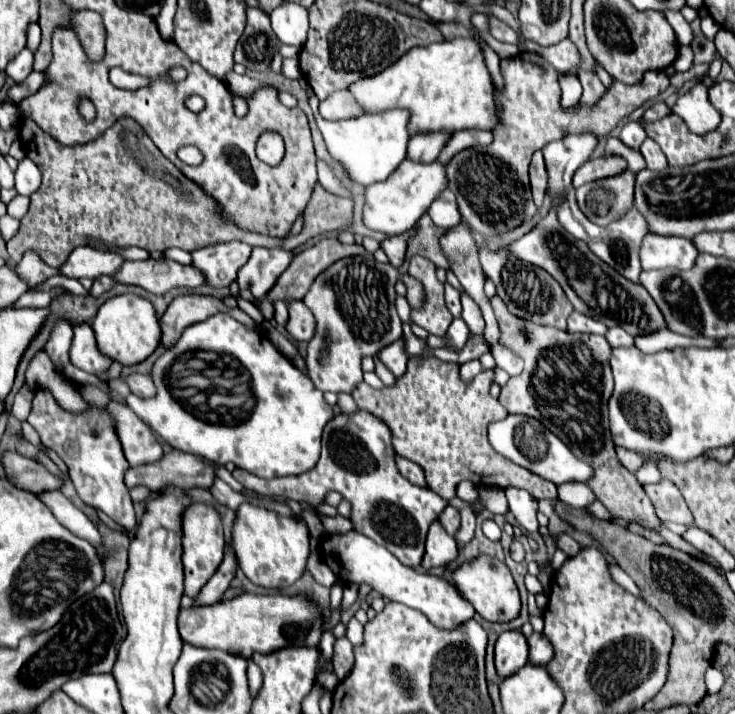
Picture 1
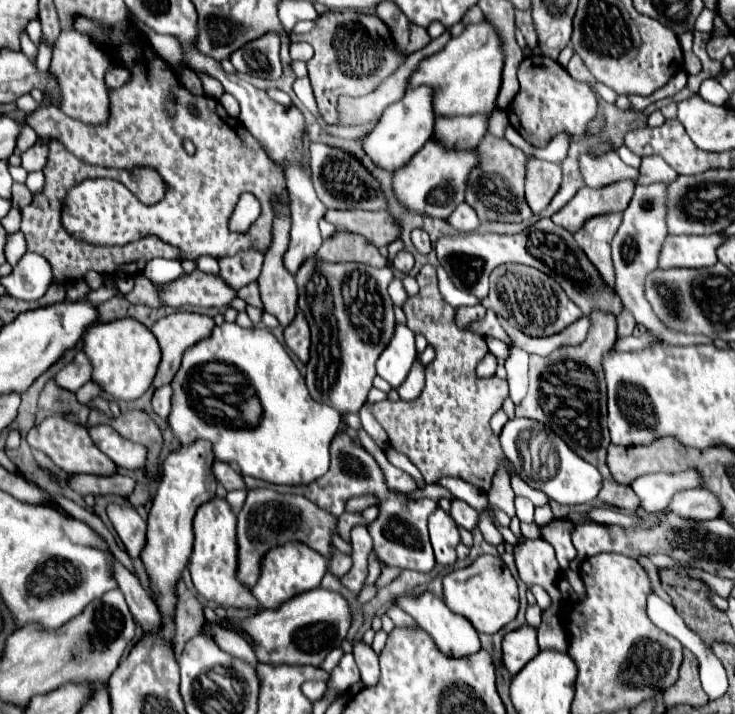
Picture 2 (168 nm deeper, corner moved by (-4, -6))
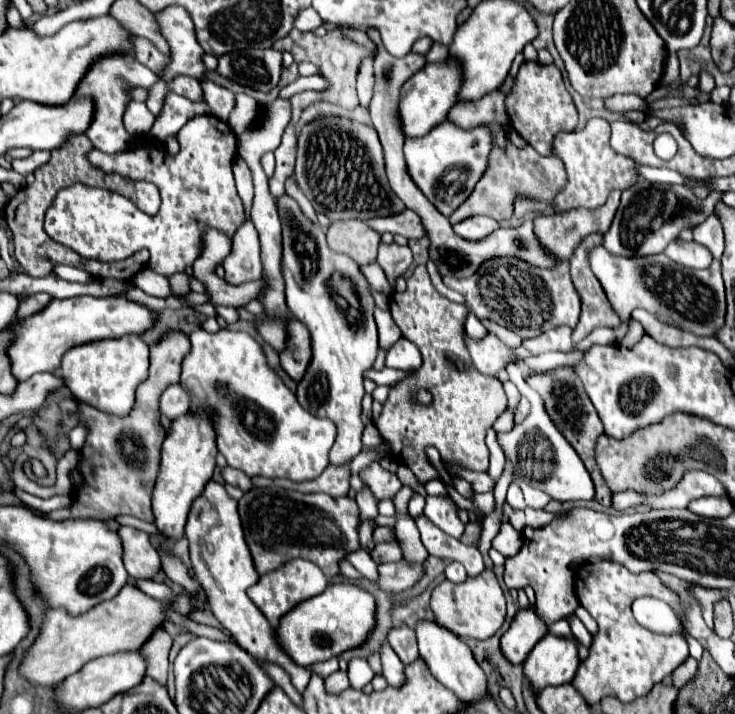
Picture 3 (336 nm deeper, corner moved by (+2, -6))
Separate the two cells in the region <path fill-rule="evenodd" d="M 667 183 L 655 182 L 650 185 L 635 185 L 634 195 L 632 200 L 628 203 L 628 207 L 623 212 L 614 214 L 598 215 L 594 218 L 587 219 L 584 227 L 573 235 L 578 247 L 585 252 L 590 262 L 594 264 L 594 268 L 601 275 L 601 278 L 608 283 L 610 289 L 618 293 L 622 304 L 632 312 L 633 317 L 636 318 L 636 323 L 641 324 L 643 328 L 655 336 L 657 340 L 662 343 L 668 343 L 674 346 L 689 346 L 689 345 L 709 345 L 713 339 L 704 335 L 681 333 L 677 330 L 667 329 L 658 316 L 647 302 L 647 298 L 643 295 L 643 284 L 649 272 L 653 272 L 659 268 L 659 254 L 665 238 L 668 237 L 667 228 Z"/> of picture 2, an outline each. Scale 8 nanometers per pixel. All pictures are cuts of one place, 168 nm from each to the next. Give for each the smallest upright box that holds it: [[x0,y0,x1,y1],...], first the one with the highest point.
[[611,182,713,346],[573,212,623,291]]

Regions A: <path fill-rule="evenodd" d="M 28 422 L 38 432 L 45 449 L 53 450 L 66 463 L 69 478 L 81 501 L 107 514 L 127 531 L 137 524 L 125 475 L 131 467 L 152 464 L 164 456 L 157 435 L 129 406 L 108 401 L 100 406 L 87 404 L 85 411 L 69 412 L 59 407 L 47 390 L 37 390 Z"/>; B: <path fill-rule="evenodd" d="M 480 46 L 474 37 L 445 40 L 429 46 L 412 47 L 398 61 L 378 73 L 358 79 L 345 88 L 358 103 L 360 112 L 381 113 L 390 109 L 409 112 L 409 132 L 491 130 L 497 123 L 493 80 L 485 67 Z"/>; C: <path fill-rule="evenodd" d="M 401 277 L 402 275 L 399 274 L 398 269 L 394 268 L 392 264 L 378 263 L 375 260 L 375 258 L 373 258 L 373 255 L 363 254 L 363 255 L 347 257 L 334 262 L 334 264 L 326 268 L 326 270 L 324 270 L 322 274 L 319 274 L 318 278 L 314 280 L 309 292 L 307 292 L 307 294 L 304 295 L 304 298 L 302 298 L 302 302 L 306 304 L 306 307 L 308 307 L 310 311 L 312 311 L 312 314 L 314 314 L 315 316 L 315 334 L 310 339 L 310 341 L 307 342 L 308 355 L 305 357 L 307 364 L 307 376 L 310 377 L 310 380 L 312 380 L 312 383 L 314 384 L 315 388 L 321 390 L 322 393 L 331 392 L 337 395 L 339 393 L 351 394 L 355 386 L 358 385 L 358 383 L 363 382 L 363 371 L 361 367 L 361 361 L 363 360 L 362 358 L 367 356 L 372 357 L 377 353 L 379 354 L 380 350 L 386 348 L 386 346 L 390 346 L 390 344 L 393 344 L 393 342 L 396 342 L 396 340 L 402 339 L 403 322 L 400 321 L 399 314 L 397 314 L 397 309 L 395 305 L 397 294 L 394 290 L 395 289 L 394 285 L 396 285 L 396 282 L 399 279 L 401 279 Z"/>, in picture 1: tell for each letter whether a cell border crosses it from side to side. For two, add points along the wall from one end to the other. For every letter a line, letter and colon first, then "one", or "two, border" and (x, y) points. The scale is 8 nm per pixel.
A: two, border (106, 403), (106, 409), (113, 420), (114, 431), (121, 444), (125, 460), (131, 466)
B: one
C: one

